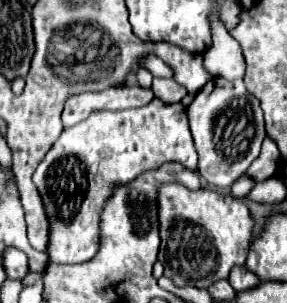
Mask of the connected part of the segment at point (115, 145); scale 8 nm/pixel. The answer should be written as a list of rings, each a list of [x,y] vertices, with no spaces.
[[[154,98],[142,108],[92,112],[80,124],[64,128],[32,176],[50,226],[46,248],[50,262],[88,262],[98,248],[100,208],[106,196],[110,196],[112,186],[130,182],[144,170],[158,168],[168,160],[188,164],[188,168],[196,170],[198,156],[188,130],[186,106],[182,102],[166,104],[160,98]]]

